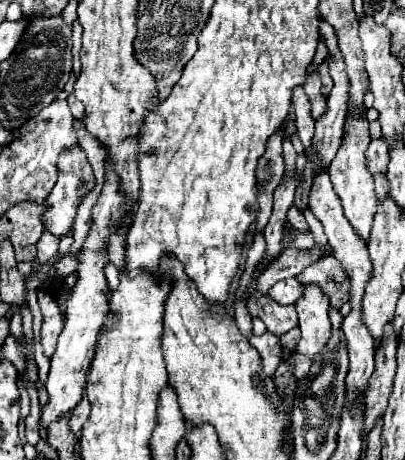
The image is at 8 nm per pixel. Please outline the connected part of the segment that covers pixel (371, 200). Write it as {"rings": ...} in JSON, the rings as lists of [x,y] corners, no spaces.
{"rings":[[[348,102],[342,144],[340,144],[340,150],[336,152],[336,158],[332,160],[328,172],[330,172],[334,192],[338,194],[340,202],[342,202],[344,216],[348,218],[352,228],[358,232],[358,236],[364,240],[368,240],[368,236],[370,236],[370,224],[374,220],[374,212],[376,212],[376,204],[378,204],[376,194],[374,194],[374,178],[370,176],[370,172],[366,172],[364,152],[366,152],[368,144],[370,144],[370,136],[368,136],[368,120],[364,116],[364,110],[354,106],[352,102]]]}

